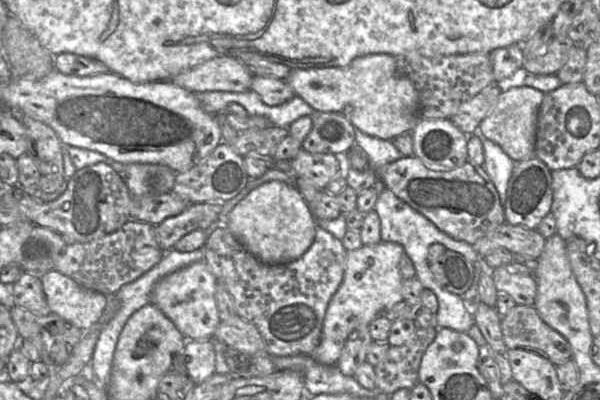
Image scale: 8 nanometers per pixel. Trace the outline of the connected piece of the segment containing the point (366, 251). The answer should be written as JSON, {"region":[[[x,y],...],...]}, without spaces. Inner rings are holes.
{"region":[[[385,241],[347,251],[343,280],[328,303],[320,341],[311,355],[315,361],[336,365],[348,336],[355,329],[370,325],[380,311],[403,301],[399,261],[404,252],[402,245]]]}

